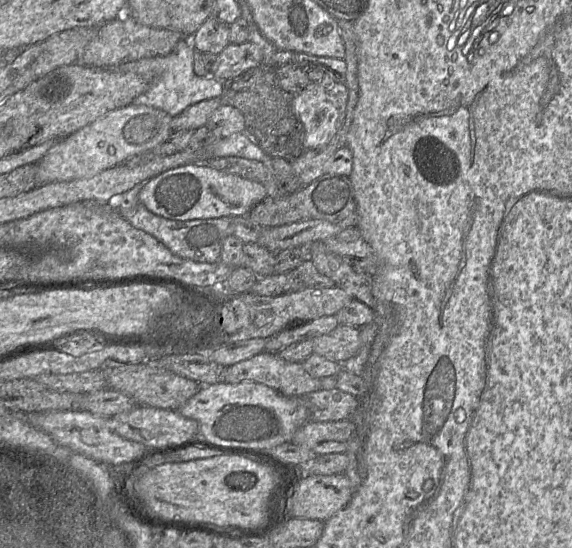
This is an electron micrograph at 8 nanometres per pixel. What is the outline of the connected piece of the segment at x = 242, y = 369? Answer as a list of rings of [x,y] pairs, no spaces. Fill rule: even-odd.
[[[261,352],[223,371],[223,382],[235,384],[245,380],[265,384],[287,397],[321,389],[321,378],[307,373],[302,362],[288,362],[272,352]]]

